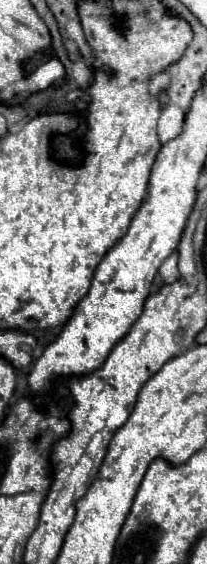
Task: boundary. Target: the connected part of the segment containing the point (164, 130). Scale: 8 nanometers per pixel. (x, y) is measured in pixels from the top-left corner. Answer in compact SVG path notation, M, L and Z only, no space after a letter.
M168 105L162 109L162 115L158 119L158 139L162 143L174 139L184 123L184 111L178 105Z

